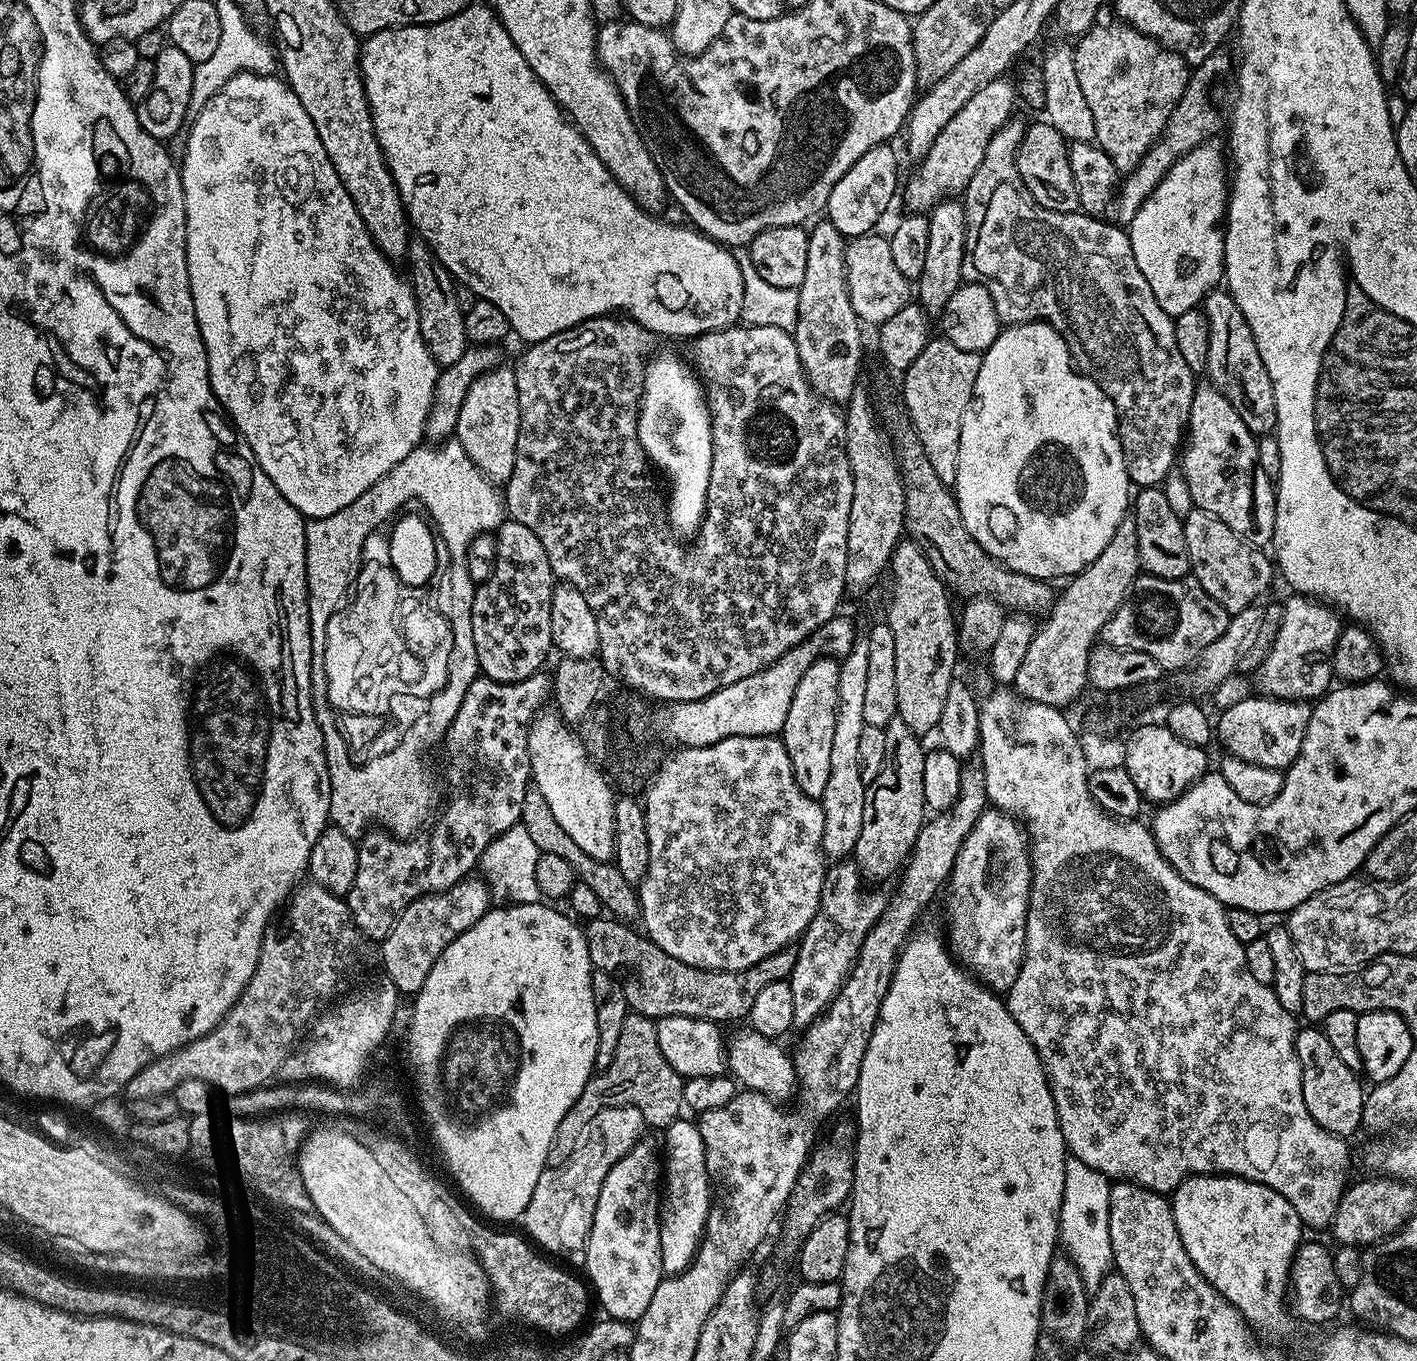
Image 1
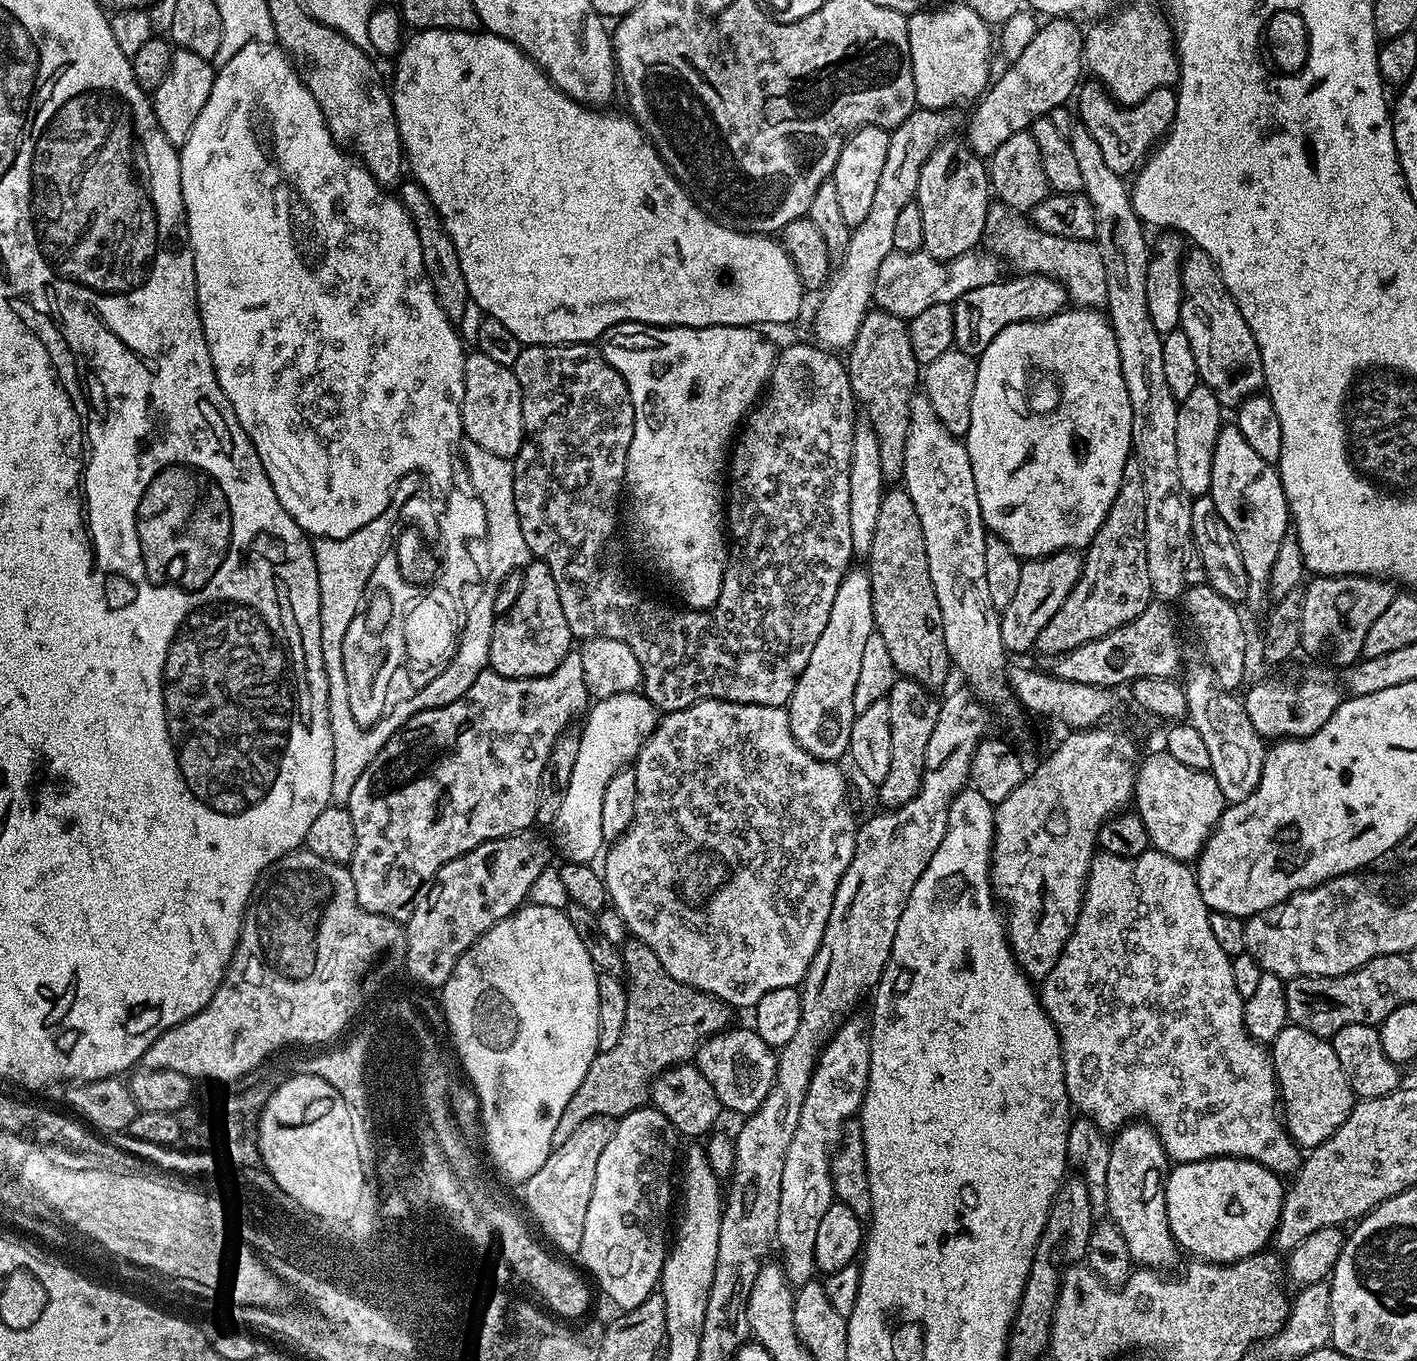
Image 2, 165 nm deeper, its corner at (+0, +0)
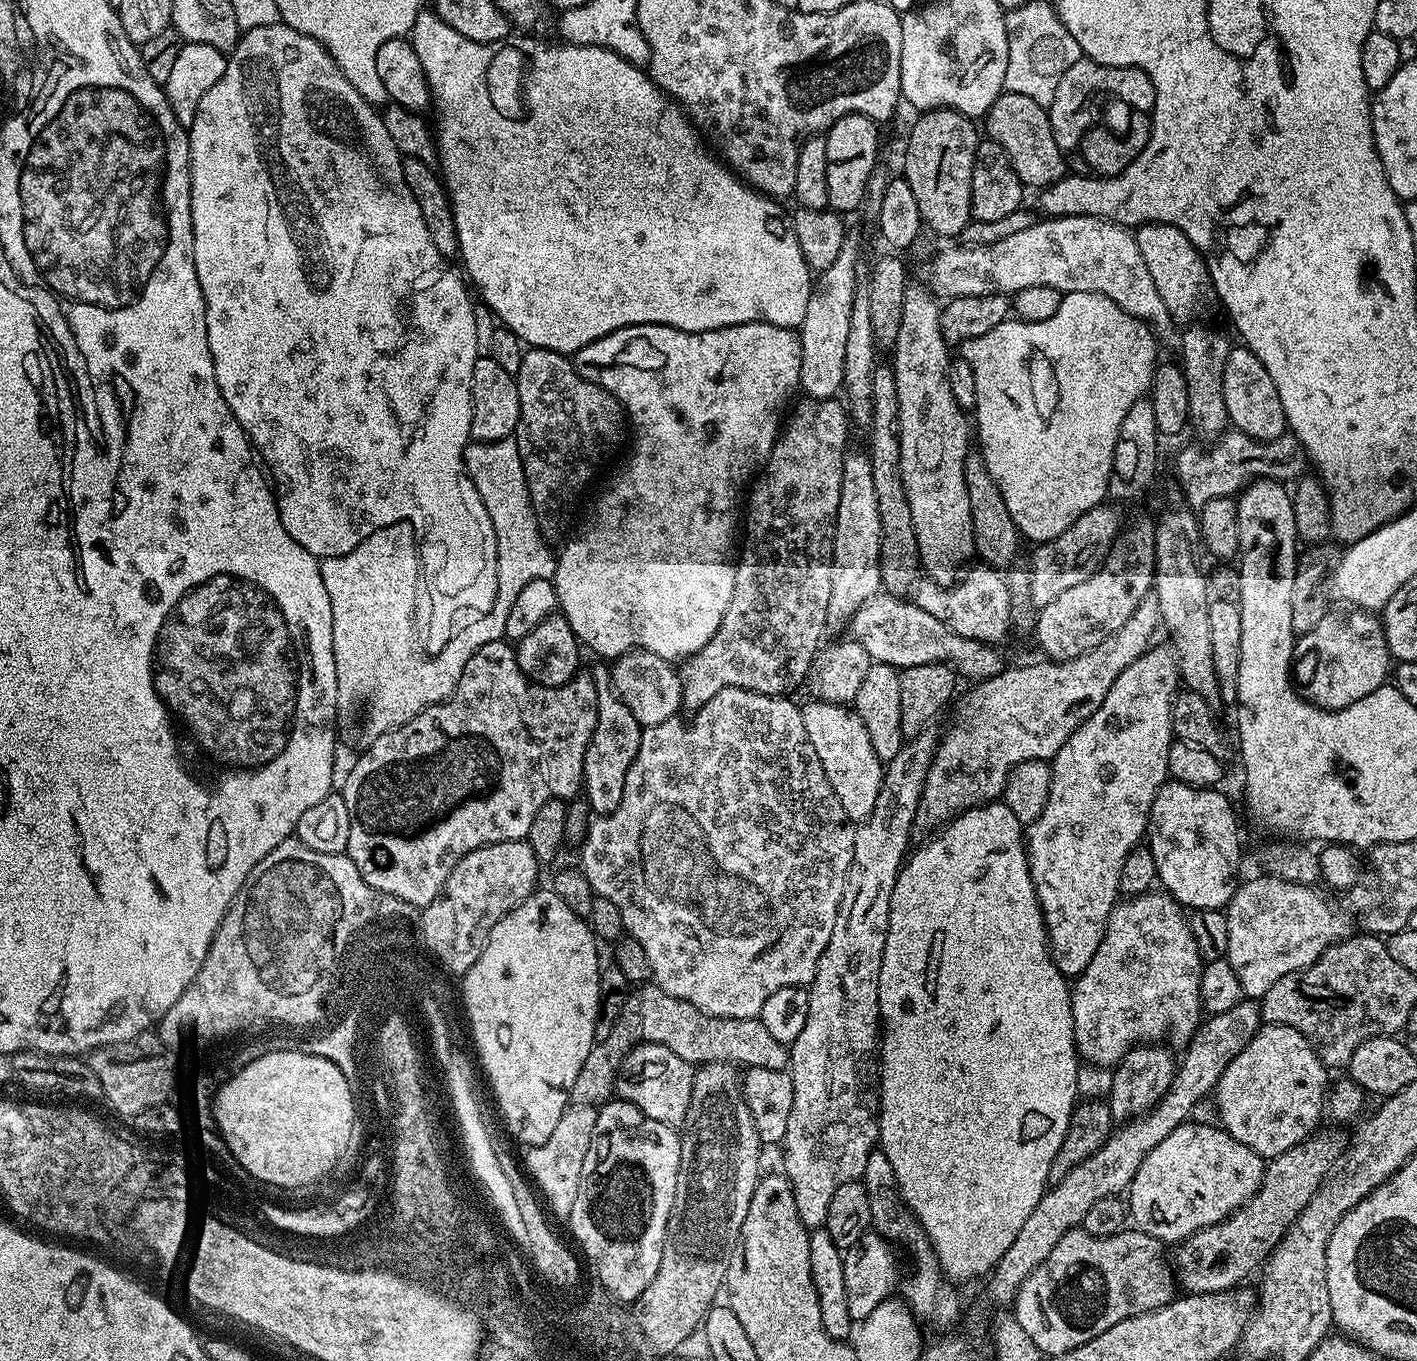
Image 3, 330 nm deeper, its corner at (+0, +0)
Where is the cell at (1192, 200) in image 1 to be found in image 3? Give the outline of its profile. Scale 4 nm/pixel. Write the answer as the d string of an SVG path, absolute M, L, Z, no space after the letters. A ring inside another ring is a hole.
M1066 292L1061 298L1061 306L1055 311L1052 318L1042 322L1024 321L1019 318L1003 320L994 330L982 334L978 338L970 338L964 341L959 349L959 357L966 361L974 370L974 390L976 391L976 424L974 420L974 432L980 435L979 455L984 458L984 465L994 478L1002 498L1006 502L1006 510L1010 510L1010 518L1014 522L1017 532L1025 541L1043 542L1058 538L1082 514L1086 514L1092 508L1105 503L1108 496L1108 483L1112 473L1114 462L1114 446L1118 442L1118 430L1122 430L1122 418L1126 418L1126 410L1134 406L1134 402L1145 399L1152 387L1152 376L1156 372L1158 357L1156 357L1156 336L1149 325L1136 316L1131 316L1122 306L1113 304L1110 298L1093 292Z

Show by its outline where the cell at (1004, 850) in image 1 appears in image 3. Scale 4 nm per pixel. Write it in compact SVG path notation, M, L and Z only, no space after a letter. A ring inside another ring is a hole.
M1159 646L1149 648L1137 660L1130 662L1130 666L1126 666L1126 670L1122 670L1122 674L1118 674L1118 678L1114 678L1114 686L1110 686L1106 698L1102 698L1102 706L1098 706L1098 710L1094 710L1094 714L1086 722L1082 722L1082 726L1078 726L1078 730L1074 730L1074 734L1070 734L1070 738L1066 738L1062 750L1058 750L1058 754L1053 756L1050 761L1052 766L1050 794L1040 817L1033 824L1027 825L1026 851L1028 853L1028 869L1036 887L1036 897L1040 903L1040 909L1044 915L1044 929L1048 931L1048 950L1051 952L1052 960L1058 966L1058 970L1065 978L1075 978L1082 975L1086 966L1090 966L1090 958L1094 958L1094 954L1098 954L1098 946L1104 937L1108 919L1120 896L1122 862L1126 862L1126 854L1130 854L1130 850L1134 850L1137 844L1145 839L1150 810L1154 806L1154 798L1161 786L1169 779L1168 755L1174 739L1172 734L1172 703L1176 700L1176 693L1181 684L1180 665L1175 651L1168 646L1165 646L1165 648L1159 648Z

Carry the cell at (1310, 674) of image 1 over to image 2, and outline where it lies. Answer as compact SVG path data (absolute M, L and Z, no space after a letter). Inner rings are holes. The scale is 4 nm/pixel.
M1313 575L1307 581L1303 594L1301 649L1305 653L1316 652L1329 640L1333 658L1340 666L1347 666L1361 659L1362 642L1366 642L1370 626L1374 626L1375 620L1385 612L1386 606L1390 606L1398 592L1384 578Z

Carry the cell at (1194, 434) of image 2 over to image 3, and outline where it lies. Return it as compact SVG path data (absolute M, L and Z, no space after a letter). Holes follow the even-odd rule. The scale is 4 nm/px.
M1191 324L1187 325L1189 328L1180 336L1181 358L1179 357L1190 394L1188 418L1193 429L1196 427L1198 431L1215 437L1223 433L1230 424L1226 402L1222 398L1222 374L1226 370L1226 358L1232 353L1233 345L1228 344L1226 333L1219 332L1208 324Z

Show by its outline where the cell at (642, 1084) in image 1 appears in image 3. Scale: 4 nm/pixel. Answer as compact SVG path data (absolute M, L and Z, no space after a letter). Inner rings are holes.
M648 982L629 991L626 1006L622 1006L622 1014L618 1014L614 1026L610 1026L610 1034L593 1043L590 1054L586 1054L586 1062L582 1062L582 1070L578 1070L578 1078L574 1078L571 1103L603 1105L613 1095L622 1062L640 1044L666 1046L674 1050L678 1058L693 1066L744 1064L748 1068L783 1072L790 1064L789 1045L773 1038L760 1019L711 1016L682 998L666 994L666 990L662 990L655 982Z

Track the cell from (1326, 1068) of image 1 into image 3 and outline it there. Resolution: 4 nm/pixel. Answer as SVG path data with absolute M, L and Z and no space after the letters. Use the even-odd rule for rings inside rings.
M1265 1023L1254 1038L1226 1066L1222 1078L1216 1084L1216 1108L1220 1111L1219 1123L1238 1142L1250 1146L1259 1156L1271 1158L1286 1154L1294 1145L1301 1144L1317 1131L1316 1123L1326 1112L1326 1097L1330 1091L1329 1069L1318 1058L1310 1042L1298 1030L1281 1024Z

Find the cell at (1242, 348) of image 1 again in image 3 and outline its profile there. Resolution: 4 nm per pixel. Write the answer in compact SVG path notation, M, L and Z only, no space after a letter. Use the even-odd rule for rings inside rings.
M1142 224L1135 229L1138 250L1142 250L1142 259L1146 262L1146 270L1150 270L1150 278L1154 278L1154 287L1166 302L1166 310L1173 321L1187 321L1204 304L1204 299L1213 291L1212 279L1208 273L1208 264L1199 250L1186 238L1178 226L1169 224Z

